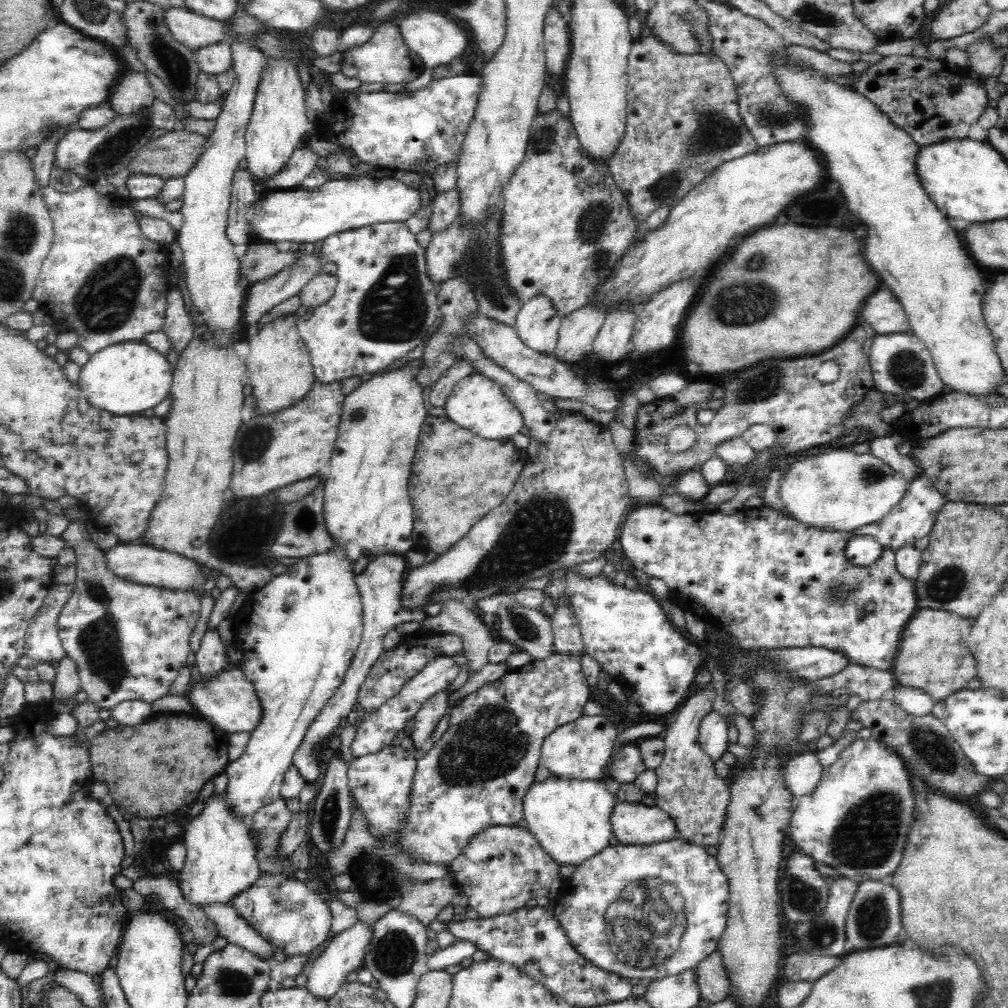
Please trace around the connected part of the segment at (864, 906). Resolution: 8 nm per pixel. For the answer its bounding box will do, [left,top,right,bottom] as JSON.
[844,880,902,950]

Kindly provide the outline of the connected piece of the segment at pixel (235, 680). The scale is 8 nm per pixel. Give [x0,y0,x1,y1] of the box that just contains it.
[186,666,261,732]

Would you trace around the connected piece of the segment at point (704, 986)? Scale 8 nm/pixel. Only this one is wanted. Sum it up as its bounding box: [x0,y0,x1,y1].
[696,949,730,1004]

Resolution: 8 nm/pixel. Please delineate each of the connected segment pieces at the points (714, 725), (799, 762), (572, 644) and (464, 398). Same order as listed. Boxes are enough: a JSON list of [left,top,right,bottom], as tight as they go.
[[699,710,728,761],[784,753,824,798],[551,606,585,657],[445,373,525,440]]

